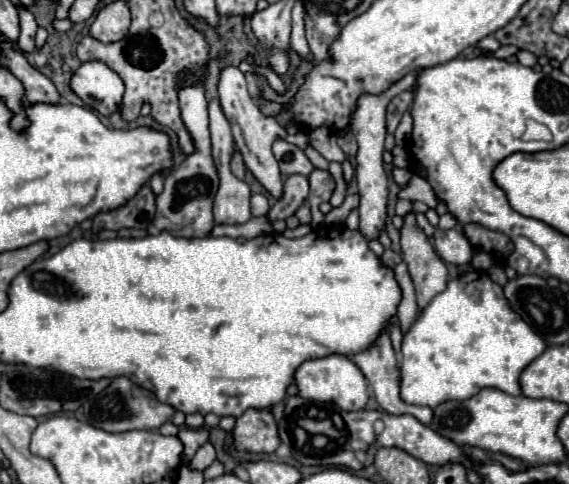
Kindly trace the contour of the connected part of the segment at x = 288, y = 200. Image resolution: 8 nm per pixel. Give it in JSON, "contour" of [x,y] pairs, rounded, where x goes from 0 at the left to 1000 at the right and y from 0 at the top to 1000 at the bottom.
{"contour":[[[513,362],[499,378],[496,411],[471,436],[471,457],[482,461],[489,452],[503,452],[517,444],[517,436],[538,415],[541,407],[541,370],[534,362]]]}

